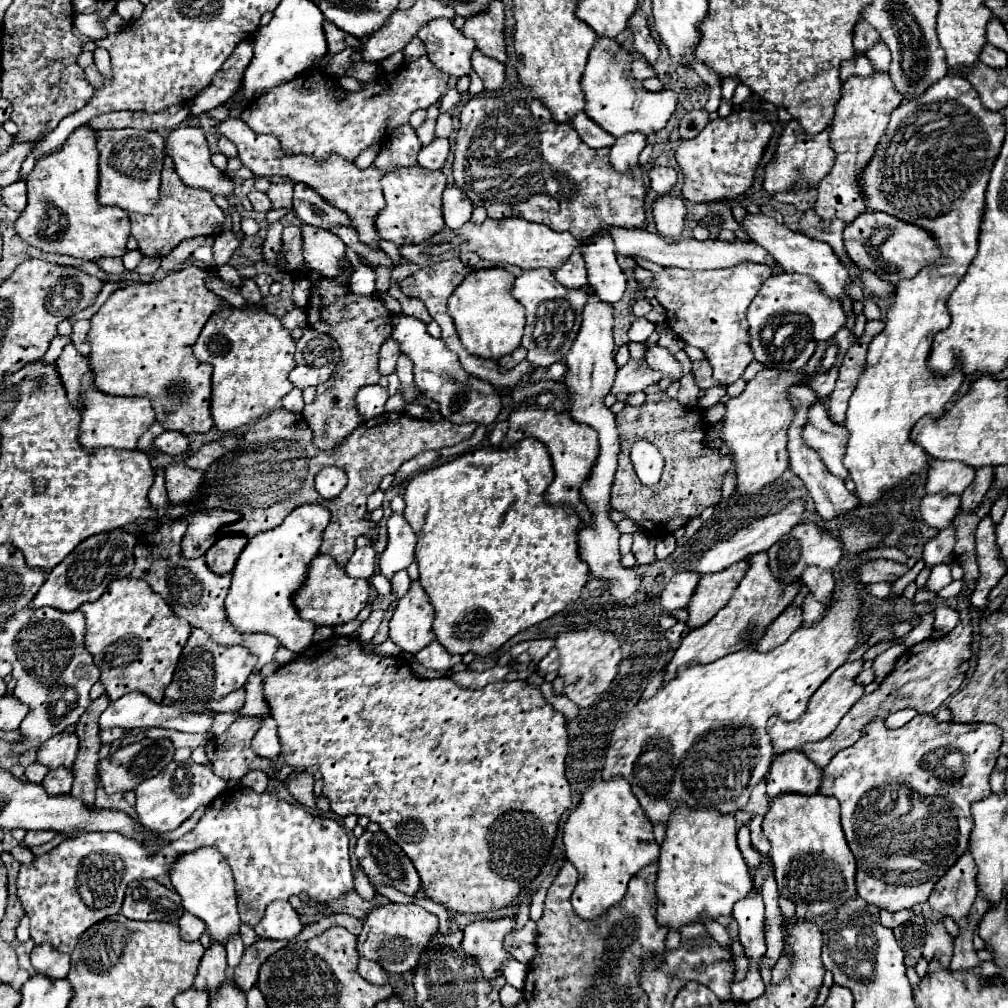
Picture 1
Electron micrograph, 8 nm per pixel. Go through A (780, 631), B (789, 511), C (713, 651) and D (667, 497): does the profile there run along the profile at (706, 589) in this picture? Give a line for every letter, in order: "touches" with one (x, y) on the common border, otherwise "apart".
A: apart
B: touches (725, 568)
C: touches (727, 601)
D: apart

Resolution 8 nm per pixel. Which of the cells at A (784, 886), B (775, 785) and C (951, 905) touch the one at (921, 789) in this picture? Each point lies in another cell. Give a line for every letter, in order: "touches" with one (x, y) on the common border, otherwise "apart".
A: touches (845, 837)
B: touches (820, 780)
C: touches (945, 873)

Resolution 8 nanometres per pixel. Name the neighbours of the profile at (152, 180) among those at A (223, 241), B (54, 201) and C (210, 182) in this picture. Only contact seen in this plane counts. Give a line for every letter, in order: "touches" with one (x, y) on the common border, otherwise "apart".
A: apart
B: touches (98, 181)
C: touches (165, 147)

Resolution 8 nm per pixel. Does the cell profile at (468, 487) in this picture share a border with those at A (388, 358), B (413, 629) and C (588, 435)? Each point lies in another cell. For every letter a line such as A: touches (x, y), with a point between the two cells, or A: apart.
A: apart
B: touches (432, 607)
C: touches (553, 474)

